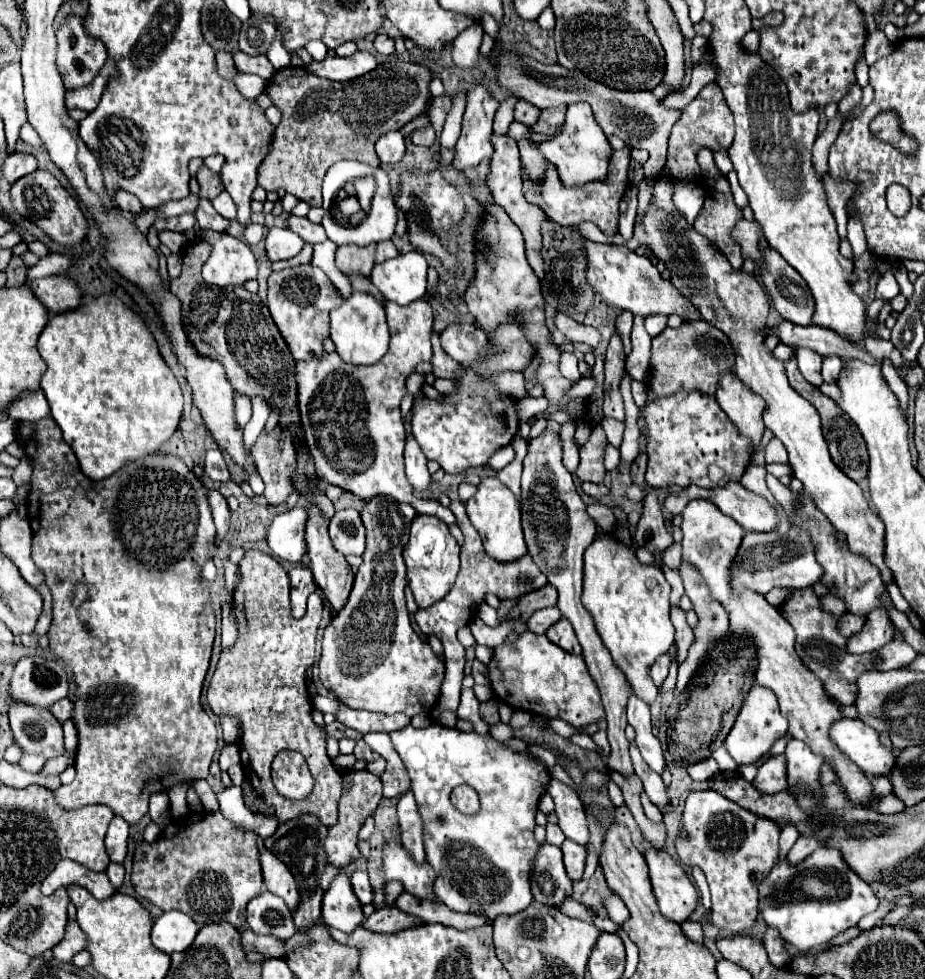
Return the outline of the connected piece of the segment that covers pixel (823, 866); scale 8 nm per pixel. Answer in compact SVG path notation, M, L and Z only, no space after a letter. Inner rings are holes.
M821 846L813 854L809 854L801 864L793 866L789 860L781 860L773 866L769 876L759 884L759 914L767 922L767 926L779 930L781 938L799 950L799 954L815 954L823 950L837 934L845 932L857 922L875 912L879 906L879 898L873 894L869 884L855 876L855 872L843 860L839 848ZM805 874L825 874L823 882L829 884L829 892L825 888L823 898L811 898L803 890ZM833 874L833 878L827 878Z

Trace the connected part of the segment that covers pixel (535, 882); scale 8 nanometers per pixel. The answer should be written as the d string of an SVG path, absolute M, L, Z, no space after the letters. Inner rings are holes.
M543 842L533 860L531 872L531 892L537 902L547 906L559 904L563 898L571 896L571 878L563 866L563 854L559 846ZM561 860L561 862L557 862Z

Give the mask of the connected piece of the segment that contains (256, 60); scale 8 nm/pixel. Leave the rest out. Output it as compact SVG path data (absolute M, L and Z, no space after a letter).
M235 52L233 60L235 60L237 70L243 72L243 74L257 74L265 80L269 80L275 74L275 68L267 60L267 56L249 56L249 54L243 54L243 52Z

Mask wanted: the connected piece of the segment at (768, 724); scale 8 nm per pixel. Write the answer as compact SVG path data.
M755 684L749 690L747 700L745 700L745 704L743 704L743 708L741 708L741 712L739 712L739 716L737 716L723 746L739 766L741 764L753 764L761 756L767 754L767 750L773 746L775 740L779 740L785 734L787 734L787 718L781 714L773 692L767 692L767 688Z

